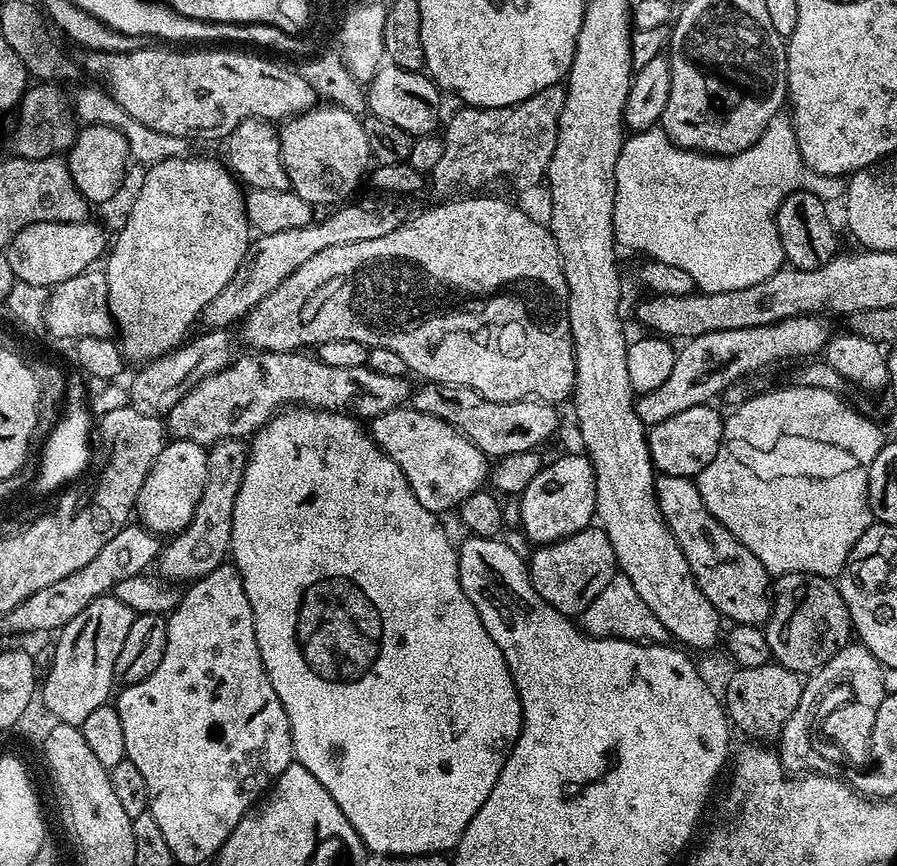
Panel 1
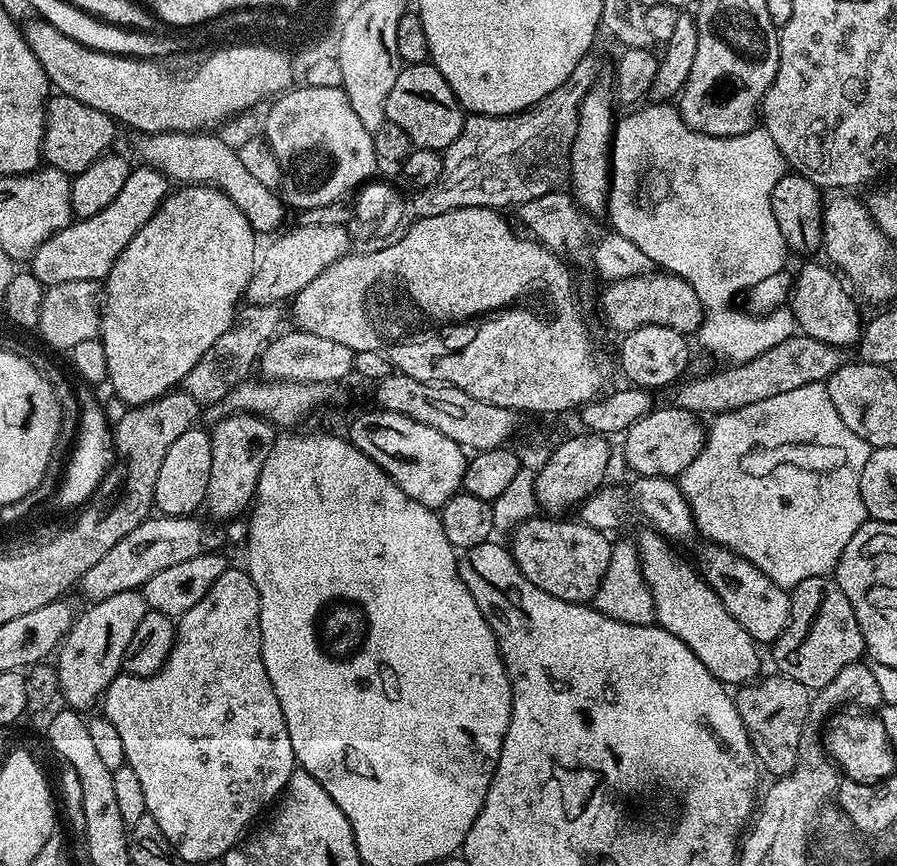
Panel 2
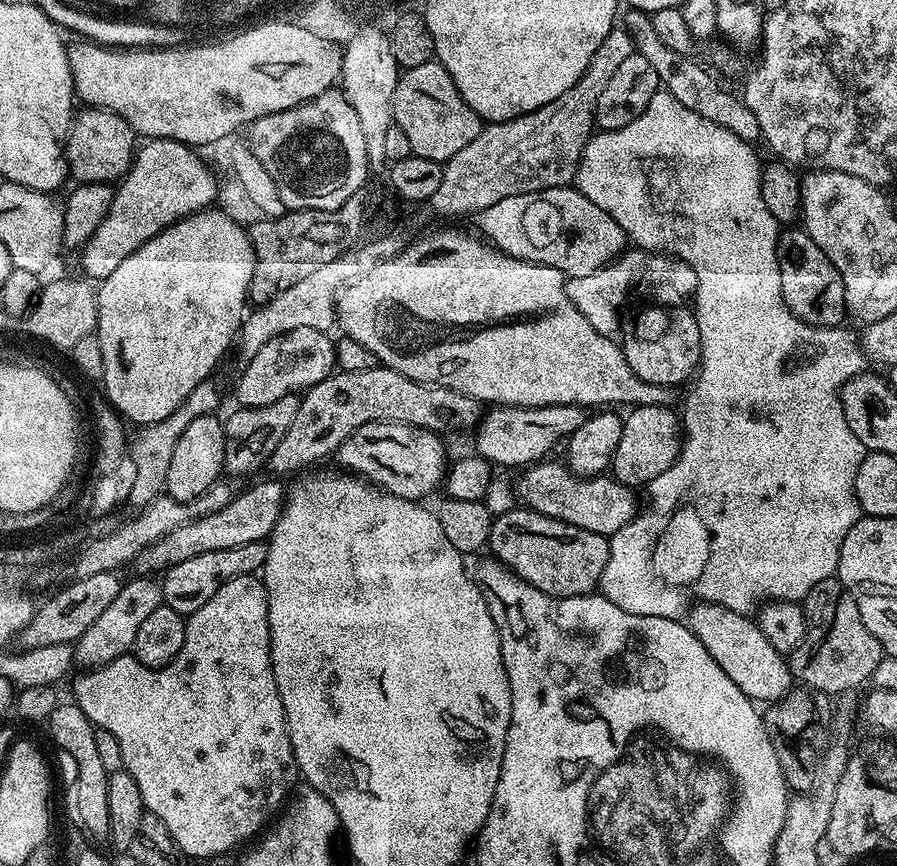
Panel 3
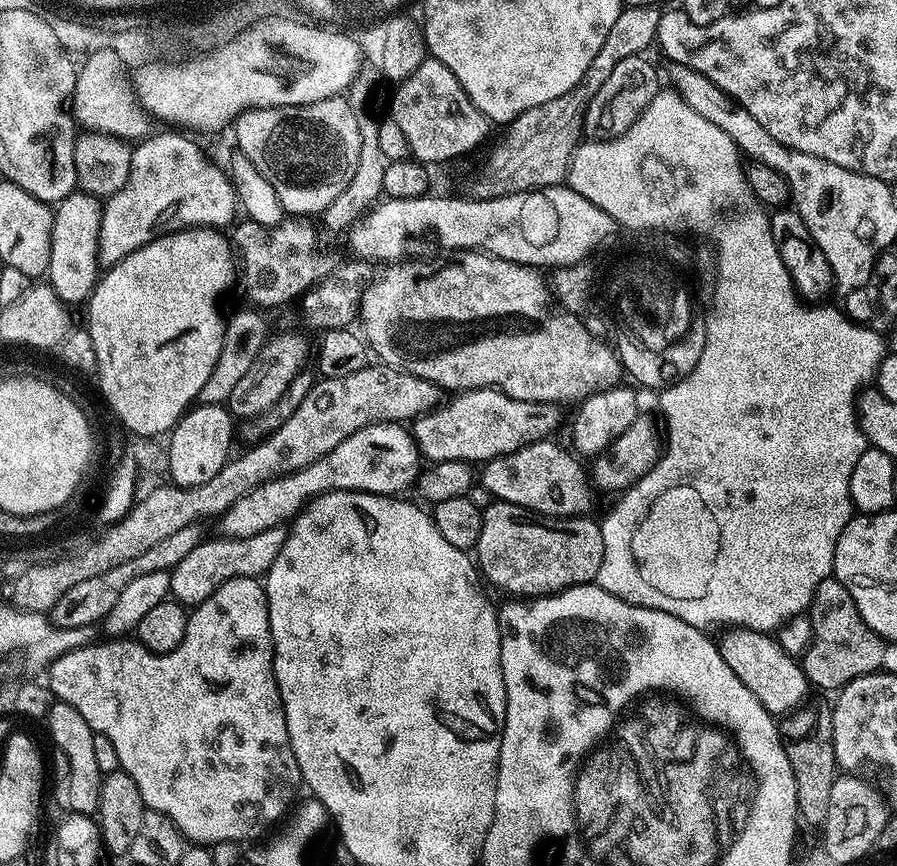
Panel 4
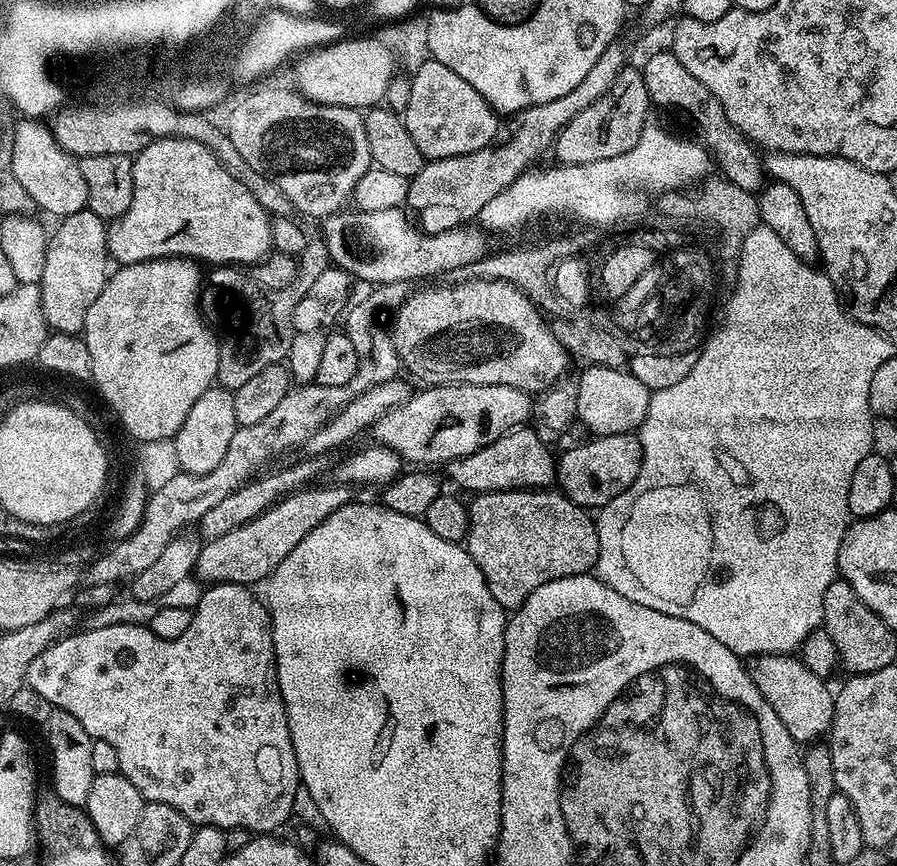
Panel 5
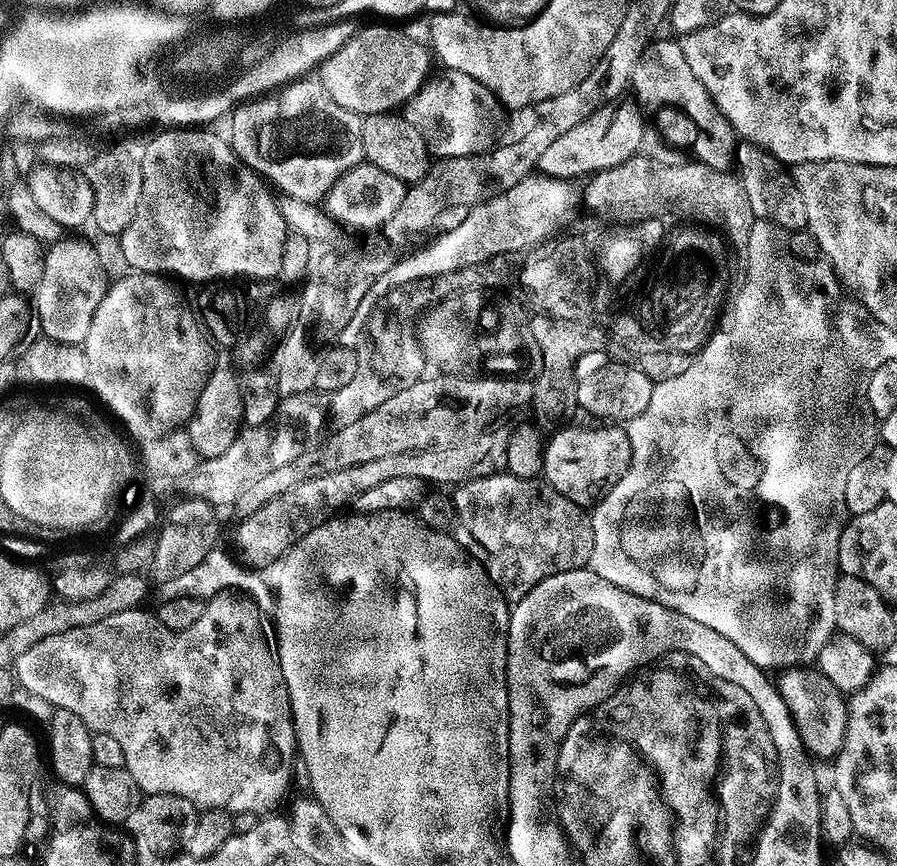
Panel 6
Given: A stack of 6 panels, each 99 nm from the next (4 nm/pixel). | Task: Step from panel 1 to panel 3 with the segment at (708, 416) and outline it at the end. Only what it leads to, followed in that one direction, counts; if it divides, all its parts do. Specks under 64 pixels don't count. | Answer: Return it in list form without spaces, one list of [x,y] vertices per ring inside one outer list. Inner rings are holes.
[[[666,404],[654,406],[636,406],[629,416],[623,417],[622,438],[618,438],[618,446],[612,451],[610,475],[613,480],[622,482],[626,487],[636,490],[646,486],[662,470],[670,470],[670,466],[680,456],[682,443],[682,420],[672,413],[673,409]]]

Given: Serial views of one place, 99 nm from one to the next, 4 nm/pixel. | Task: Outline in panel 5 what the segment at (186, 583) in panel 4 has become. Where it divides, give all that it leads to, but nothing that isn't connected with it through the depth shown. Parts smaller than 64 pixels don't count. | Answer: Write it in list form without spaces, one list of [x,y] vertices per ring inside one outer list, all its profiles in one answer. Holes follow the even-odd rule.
[[[328,482],[325,488],[306,486],[295,490],[271,504],[266,511],[258,514],[250,522],[230,530],[230,534],[222,534],[222,538],[209,540],[203,545],[198,554],[195,575],[201,581],[213,584],[243,584],[256,586],[268,579],[272,571],[334,510],[346,506],[350,502],[349,485]]]

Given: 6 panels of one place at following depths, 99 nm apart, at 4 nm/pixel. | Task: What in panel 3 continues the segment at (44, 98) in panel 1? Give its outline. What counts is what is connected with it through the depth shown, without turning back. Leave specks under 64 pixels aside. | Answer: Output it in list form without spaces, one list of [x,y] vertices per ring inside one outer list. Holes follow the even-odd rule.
[[[84,106],[73,115],[72,124],[68,128],[68,143],[64,146],[64,159],[66,172],[73,176],[76,184],[112,184],[119,181],[132,164],[132,158],[136,155],[138,147],[138,133],[132,129],[118,114],[107,112],[104,108]]]

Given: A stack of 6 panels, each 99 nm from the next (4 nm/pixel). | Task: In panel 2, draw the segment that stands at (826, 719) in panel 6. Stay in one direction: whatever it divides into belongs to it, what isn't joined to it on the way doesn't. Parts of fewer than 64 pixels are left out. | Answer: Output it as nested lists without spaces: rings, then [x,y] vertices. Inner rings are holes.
[[[647,531],[642,533],[640,537],[635,537],[634,543],[636,553],[640,558],[640,573],[643,574],[644,581],[648,583],[648,590],[654,602],[655,623],[659,627],[665,628],[670,634],[674,634],[674,638],[682,638],[682,642],[686,642],[686,646],[690,646],[690,650],[694,650],[694,654],[698,654],[698,662],[702,662],[702,666],[706,666],[706,670],[710,670],[710,674],[714,674],[714,678],[718,678],[721,684],[725,686],[751,684],[761,675],[761,649],[756,641],[750,638],[750,634],[746,634],[746,630],[742,630],[742,626],[738,626],[738,622],[734,622],[730,610],[726,610],[726,606],[722,606],[718,594],[714,594],[714,590],[708,587],[708,583],[705,582],[699,571],[693,565],[691,568],[672,549],[675,547],[659,532]]]

